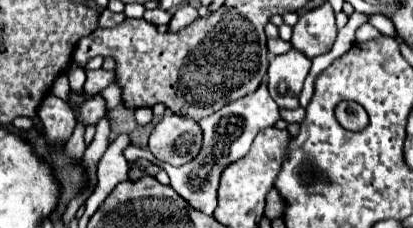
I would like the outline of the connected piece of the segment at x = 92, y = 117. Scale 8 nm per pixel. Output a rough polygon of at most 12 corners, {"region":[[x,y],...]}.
{"region":[[95,95],[81,105],[70,104],[77,123],[97,125],[105,115],[105,101]]}

